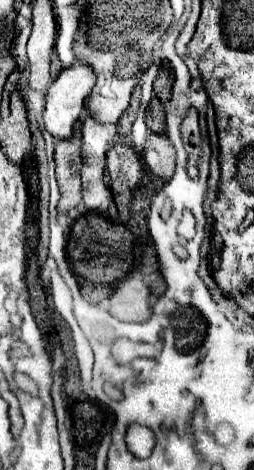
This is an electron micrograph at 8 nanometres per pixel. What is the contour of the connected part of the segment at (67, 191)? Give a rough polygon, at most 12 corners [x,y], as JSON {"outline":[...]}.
{"outline":[[81,122],[55,146],[61,200],[69,212],[81,202]]}

